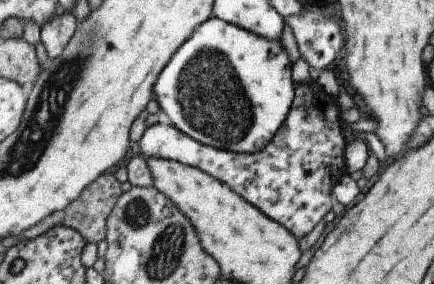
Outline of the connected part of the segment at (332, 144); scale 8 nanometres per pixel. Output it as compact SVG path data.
M315 80L297 83L286 119L261 151L231 153L207 147L161 121L145 127L132 152L144 159L175 161L211 175L299 240L331 210L334 203L331 189L346 175L344 142L336 109L335 97L324 93Z

